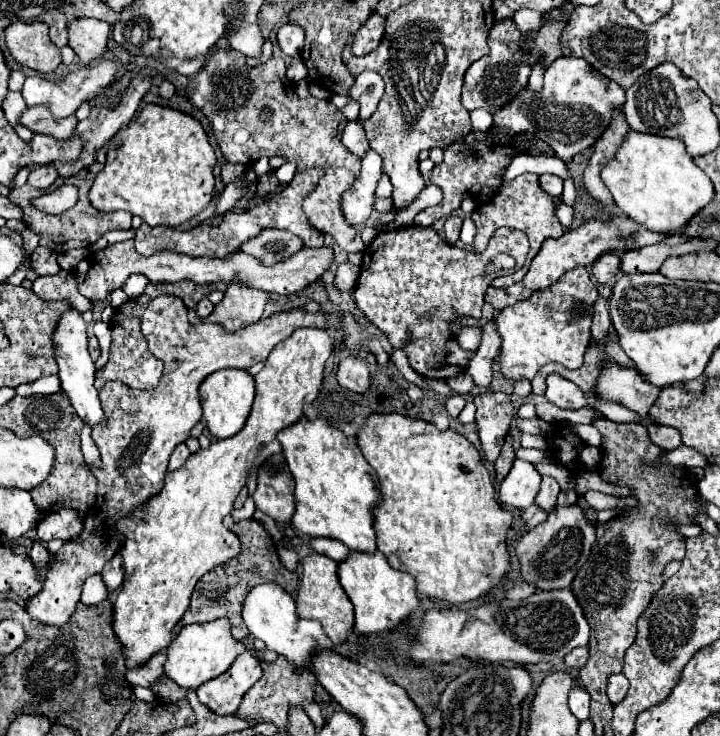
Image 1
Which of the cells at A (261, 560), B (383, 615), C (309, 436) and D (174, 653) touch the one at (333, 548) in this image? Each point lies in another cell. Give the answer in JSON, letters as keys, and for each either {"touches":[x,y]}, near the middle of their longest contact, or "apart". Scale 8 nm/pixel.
{"A":"apart","B":{"touches":[346,558]},"C":{"touches":[335,539]},"D":"apart"}

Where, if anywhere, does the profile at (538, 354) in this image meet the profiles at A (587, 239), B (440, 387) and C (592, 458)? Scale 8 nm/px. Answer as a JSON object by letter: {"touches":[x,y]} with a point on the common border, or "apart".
{"A":{"touches":[543,288]},"B":"apart","C":"apart"}

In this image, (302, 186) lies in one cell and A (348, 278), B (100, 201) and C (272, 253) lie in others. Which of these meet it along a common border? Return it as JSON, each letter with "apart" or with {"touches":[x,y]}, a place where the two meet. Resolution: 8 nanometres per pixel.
{"A":"apart","B":{"touches":[163,225]},"C":{"touches":[276,228]}}

